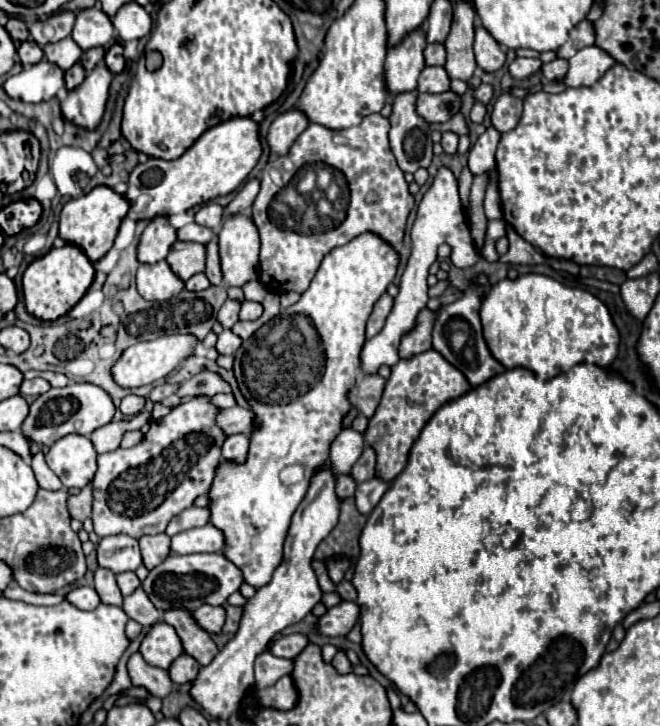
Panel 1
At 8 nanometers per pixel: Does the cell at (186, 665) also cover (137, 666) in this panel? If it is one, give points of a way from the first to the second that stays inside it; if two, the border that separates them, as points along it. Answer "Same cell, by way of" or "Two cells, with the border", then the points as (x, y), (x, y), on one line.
Two cells, with the border (168, 670), (169, 675), (171, 676), (173, 683), (175, 684), (175, 687)

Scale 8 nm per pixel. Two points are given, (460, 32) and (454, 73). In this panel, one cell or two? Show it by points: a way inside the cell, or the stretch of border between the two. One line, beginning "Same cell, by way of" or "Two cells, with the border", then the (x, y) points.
Same cell, by way of (452, 54)

